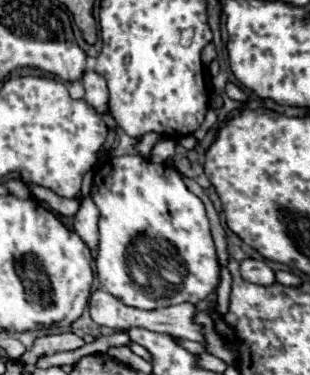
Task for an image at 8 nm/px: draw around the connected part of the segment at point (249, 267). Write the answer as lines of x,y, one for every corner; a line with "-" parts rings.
252,258
242,260
240,262
240,274
242,274
244,280
248,280
252,284
270,286
274,282
274,272
262,260
252,260

